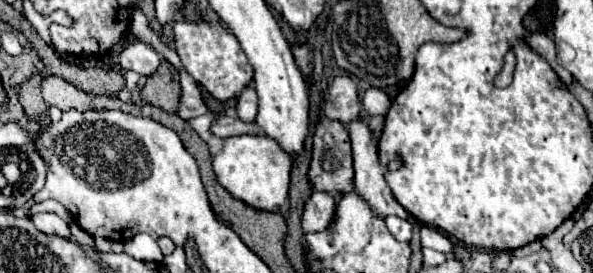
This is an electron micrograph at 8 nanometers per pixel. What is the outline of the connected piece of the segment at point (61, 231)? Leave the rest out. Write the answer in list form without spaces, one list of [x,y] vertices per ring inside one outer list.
[[[38,213],[32,217],[32,223],[36,225],[36,229],[40,229],[46,235],[60,235],[70,239],[70,227],[66,225],[64,219],[60,219],[54,213]]]

